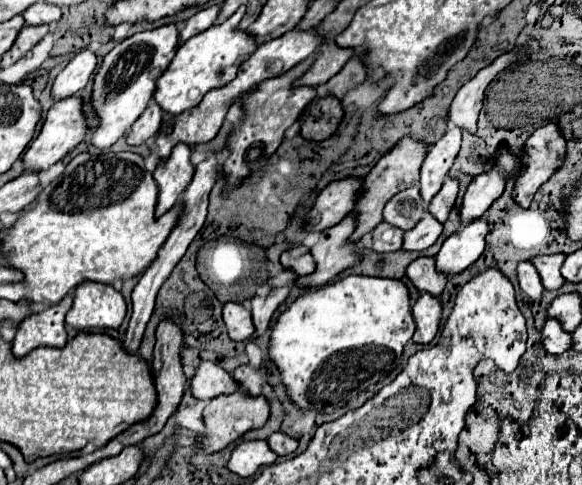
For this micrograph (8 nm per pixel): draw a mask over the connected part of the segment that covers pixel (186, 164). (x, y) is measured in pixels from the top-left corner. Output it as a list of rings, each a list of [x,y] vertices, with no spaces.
[[[185,143],[173,147],[171,155],[163,159],[155,169],[155,181],[159,185],[159,203],[157,203],[157,217],[169,211],[179,195],[185,191],[187,183],[193,177],[193,163],[191,163],[193,149]]]

